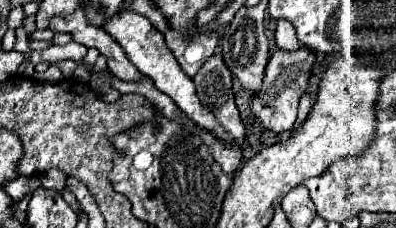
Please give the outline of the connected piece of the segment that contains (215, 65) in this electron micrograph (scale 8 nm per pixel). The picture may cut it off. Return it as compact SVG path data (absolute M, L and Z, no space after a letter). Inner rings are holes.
M221 55L209 57L193 77L193 83L197 87L197 97L203 107L211 109L217 121L237 141L245 141L245 125L241 123L231 89L231 71L223 63Z

